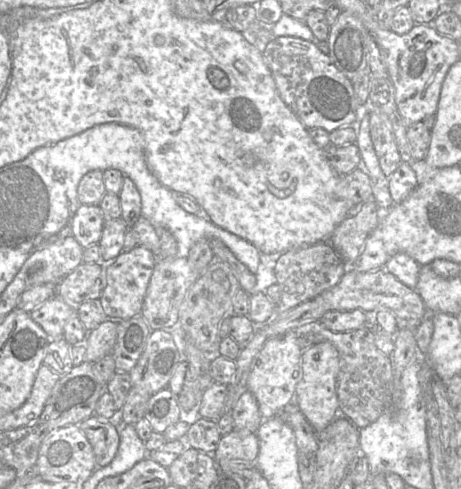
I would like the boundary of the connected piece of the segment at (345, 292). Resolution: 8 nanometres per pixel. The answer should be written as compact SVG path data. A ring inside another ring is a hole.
M348 267L335 286L311 300L323 303L326 311L351 311L360 309L367 313L369 318L370 316L374 316L374 312L389 310L398 319L399 328L402 324L409 324L410 327L416 327L429 314L418 292L401 283L385 268L360 272Z

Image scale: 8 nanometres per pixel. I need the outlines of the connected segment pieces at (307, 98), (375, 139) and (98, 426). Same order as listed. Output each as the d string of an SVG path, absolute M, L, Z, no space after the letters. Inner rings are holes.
M280 36L261 46L261 52L280 97L308 130L322 128L330 133L342 126L351 126L356 120L360 105L352 82L314 43L298 37Z
M370 113L370 135L382 172L389 178L402 160L391 123L385 115Z
M92 415L78 424L93 448L97 467L105 467L114 459L120 443L119 424L121 423L118 419L107 420L96 415Z

